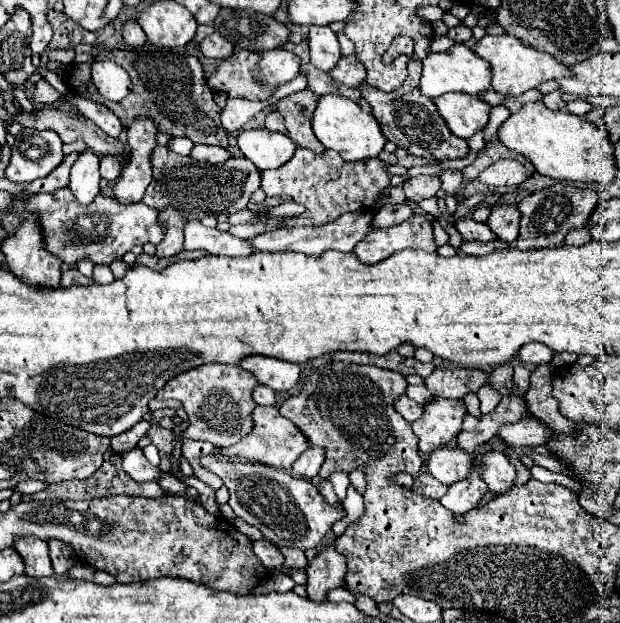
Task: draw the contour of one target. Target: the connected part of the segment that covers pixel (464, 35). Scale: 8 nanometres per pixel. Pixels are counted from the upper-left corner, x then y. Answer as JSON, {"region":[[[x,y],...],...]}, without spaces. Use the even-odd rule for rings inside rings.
{"region":[[[459,24],[455,28],[449,28],[449,38],[453,38],[455,42],[467,42],[471,38],[471,28],[467,28],[465,24]]]}

